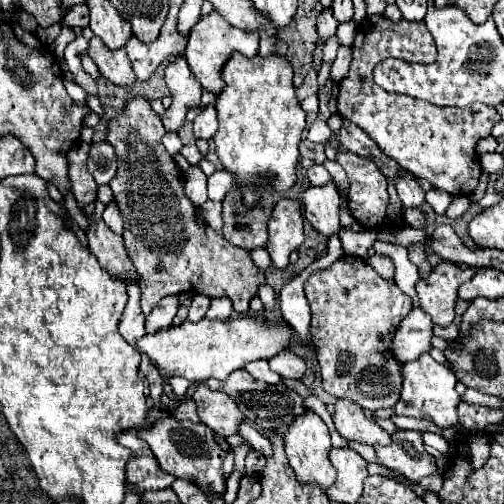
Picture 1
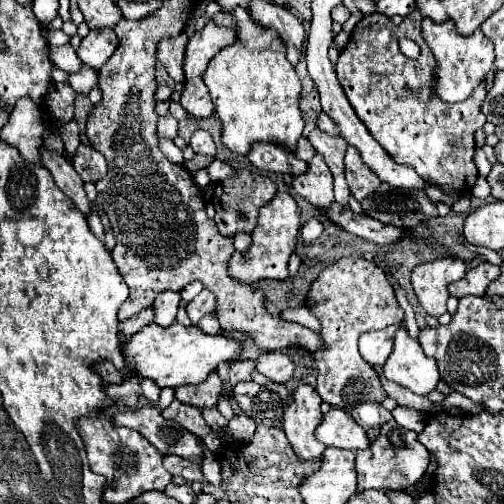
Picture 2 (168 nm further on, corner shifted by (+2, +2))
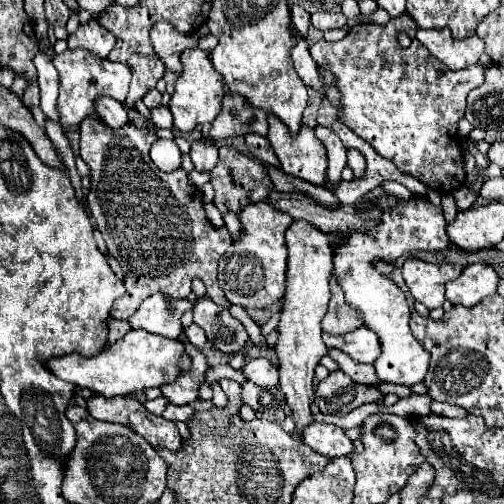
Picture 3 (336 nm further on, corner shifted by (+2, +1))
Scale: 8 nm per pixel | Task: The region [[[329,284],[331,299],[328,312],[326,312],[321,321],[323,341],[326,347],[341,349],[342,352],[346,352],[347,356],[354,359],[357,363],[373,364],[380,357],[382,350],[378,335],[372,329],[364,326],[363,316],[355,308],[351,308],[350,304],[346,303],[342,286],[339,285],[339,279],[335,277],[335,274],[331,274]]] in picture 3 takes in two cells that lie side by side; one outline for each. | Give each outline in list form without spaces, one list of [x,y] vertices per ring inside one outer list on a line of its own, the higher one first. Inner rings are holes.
[[[331,274],[329,284],[331,299],[328,312],[321,321],[322,331],[329,335],[342,336],[342,334],[352,333],[355,329],[363,327],[363,316],[346,303],[342,286],[339,285],[339,279],[335,277],[335,274]]]
[[[364,325],[342,336],[333,336],[323,332],[323,341],[326,347],[341,349],[351,359],[362,364],[373,364],[380,357],[382,350],[376,332]]]

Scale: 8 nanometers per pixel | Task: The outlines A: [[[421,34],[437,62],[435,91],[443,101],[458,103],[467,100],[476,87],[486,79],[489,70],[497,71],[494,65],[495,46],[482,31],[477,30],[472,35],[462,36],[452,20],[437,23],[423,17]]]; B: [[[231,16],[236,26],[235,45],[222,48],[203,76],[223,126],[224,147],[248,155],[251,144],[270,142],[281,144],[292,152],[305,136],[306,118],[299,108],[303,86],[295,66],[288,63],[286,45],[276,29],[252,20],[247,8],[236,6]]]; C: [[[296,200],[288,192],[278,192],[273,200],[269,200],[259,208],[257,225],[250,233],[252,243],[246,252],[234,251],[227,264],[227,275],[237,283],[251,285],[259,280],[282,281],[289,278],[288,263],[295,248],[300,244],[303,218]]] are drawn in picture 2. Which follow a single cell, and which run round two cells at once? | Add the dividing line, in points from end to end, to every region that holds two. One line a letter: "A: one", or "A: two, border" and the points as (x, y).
A: one
B: one
C: one

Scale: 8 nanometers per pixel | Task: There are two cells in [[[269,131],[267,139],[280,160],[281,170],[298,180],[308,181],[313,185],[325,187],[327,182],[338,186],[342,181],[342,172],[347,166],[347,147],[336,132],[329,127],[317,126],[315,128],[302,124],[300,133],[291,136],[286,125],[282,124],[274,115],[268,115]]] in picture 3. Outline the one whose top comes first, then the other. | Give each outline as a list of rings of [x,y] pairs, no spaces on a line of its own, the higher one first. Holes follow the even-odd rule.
[[[268,115],[269,131],[267,139],[280,160],[281,170],[298,180],[308,181],[313,185],[325,187],[327,183],[328,159],[325,145],[316,138],[315,128],[302,124],[300,133],[291,136],[286,125],[274,115]]]
[[[315,127],[316,138],[325,145],[328,159],[327,182],[333,186],[338,186],[342,181],[342,172],[347,166],[347,147],[342,144],[342,140],[336,132],[329,127]]]

